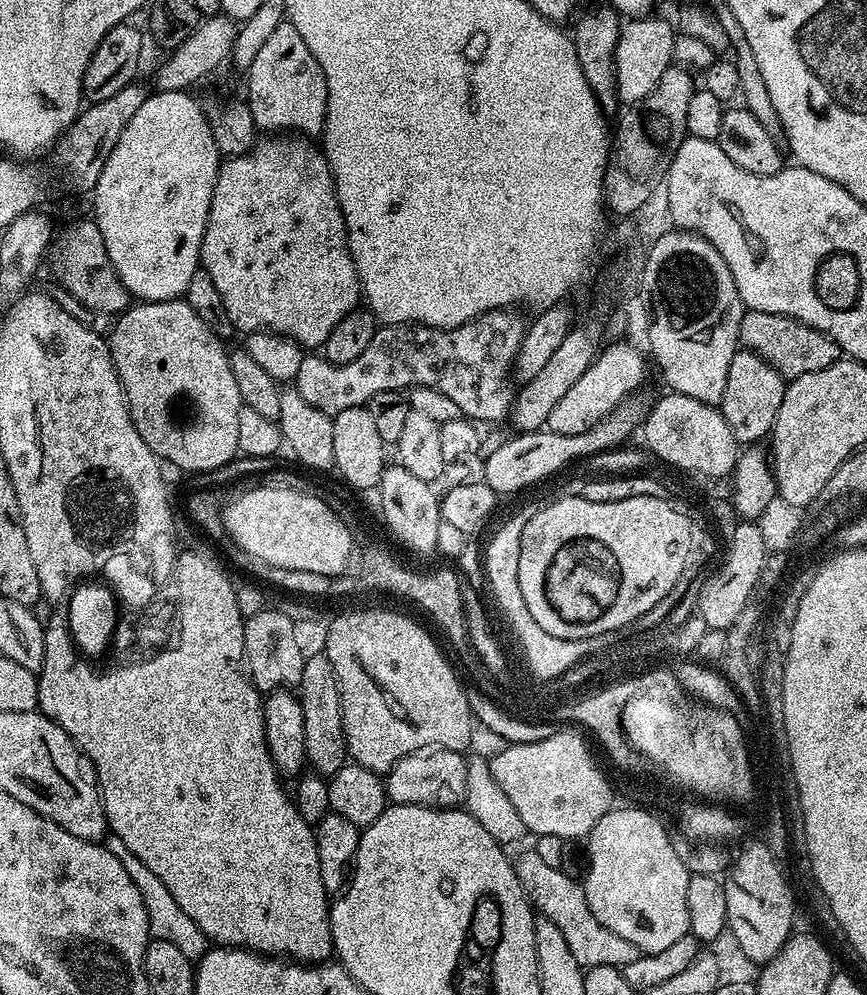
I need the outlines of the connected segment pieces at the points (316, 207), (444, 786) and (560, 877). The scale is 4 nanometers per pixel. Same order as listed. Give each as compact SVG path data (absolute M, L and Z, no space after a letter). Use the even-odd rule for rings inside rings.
M268 134L257 139L244 156L234 156L225 159L220 165L220 172L216 176L214 194L208 211L206 230L200 247L200 262L202 271L214 278L214 286L218 294L222 294L222 303L226 305L226 314L230 314L230 322L237 333L249 332L277 332L280 336L288 336L292 341L305 350L319 349L330 338L330 330L346 318L362 300L360 275L356 273L356 267L352 261L352 255L348 249L348 231L344 215L340 209L340 203L336 197L336 184L332 181L332 170L328 167L328 158L319 147L316 148L311 139L300 134Z
M424 748L402 758L386 774L386 791L394 804L417 804L423 808L459 809L466 798L465 753L445 748Z
M528 850L520 861L517 859L514 867L529 904L543 919L558 926L562 938L566 938L570 954L574 954L574 962L578 962L581 968L587 970L594 966L614 966L623 969L624 965L642 955L630 942L626 942L626 938L618 938L614 930L606 930L598 918L594 918L584 893L584 885L579 879L566 875L559 867L546 866L546 862L542 862L534 850Z

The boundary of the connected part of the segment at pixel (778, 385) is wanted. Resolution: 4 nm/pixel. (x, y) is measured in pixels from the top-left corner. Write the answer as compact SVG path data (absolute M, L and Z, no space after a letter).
M738 350L734 358L730 358L730 371L726 373L726 390L722 394L722 402L718 406L726 418L726 426L730 426L730 434L734 434L737 445L752 446L760 439L767 437L778 418L778 406L782 406L782 398L786 381L779 376L761 356L747 350Z

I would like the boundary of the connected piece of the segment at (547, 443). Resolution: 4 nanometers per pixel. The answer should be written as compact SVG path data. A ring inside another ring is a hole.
M636 399L625 400L614 411L608 413L606 418L598 421L593 428L577 436L563 436L551 430L521 432L513 435L513 440L498 445L489 454L488 461L484 464L482 480L497 494L520 492L527 484L536 484L539 480L554 475L559 468L566 467L572 459L575 461L577 458L594 455L596 452L619 449L635 432L637 435L645 416L648 415L649 405Z

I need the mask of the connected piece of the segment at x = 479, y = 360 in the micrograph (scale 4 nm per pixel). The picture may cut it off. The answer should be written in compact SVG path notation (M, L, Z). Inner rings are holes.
M496 308L493 312L484 312L475 316L457 328L431 328L425 324L385 324L377 327L370 346L354 358L354 362L332 364L322 354L305 355L302 367L294 381L294 390L314 410L322 410L327 416L338 415L342 410L362 408L370 398L379 392L398 392L411 390L418 386L430 386L430 390L439 390L446 398L458 405L461 417L472 422L478 420L500 420L512 411L514 399L513 364L519 346L524 338L526 320L512 308Z

